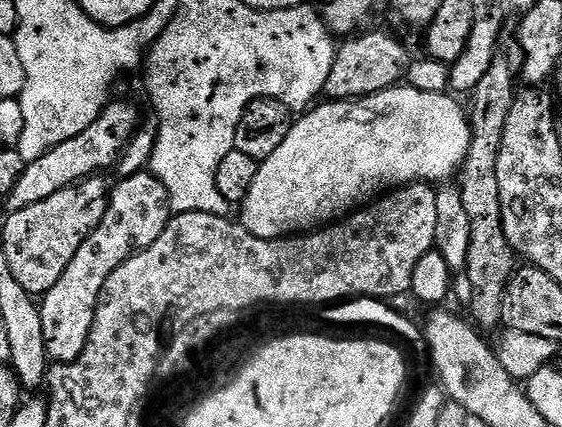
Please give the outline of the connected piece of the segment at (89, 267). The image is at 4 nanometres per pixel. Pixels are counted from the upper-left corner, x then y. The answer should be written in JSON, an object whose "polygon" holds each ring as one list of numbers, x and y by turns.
{"polygon":[[151,172,127,175,110,189,105,215,93,232,79,244,79,252,71,256,71,262,55,280,55,284,40,299,43,316,43,338,47,352,54,363,74,362,87,344,87,336,93,327,97,301,103,292,107,276,119,268,139,250,146,250,167,228,171,217,169,193,162,182]]}

